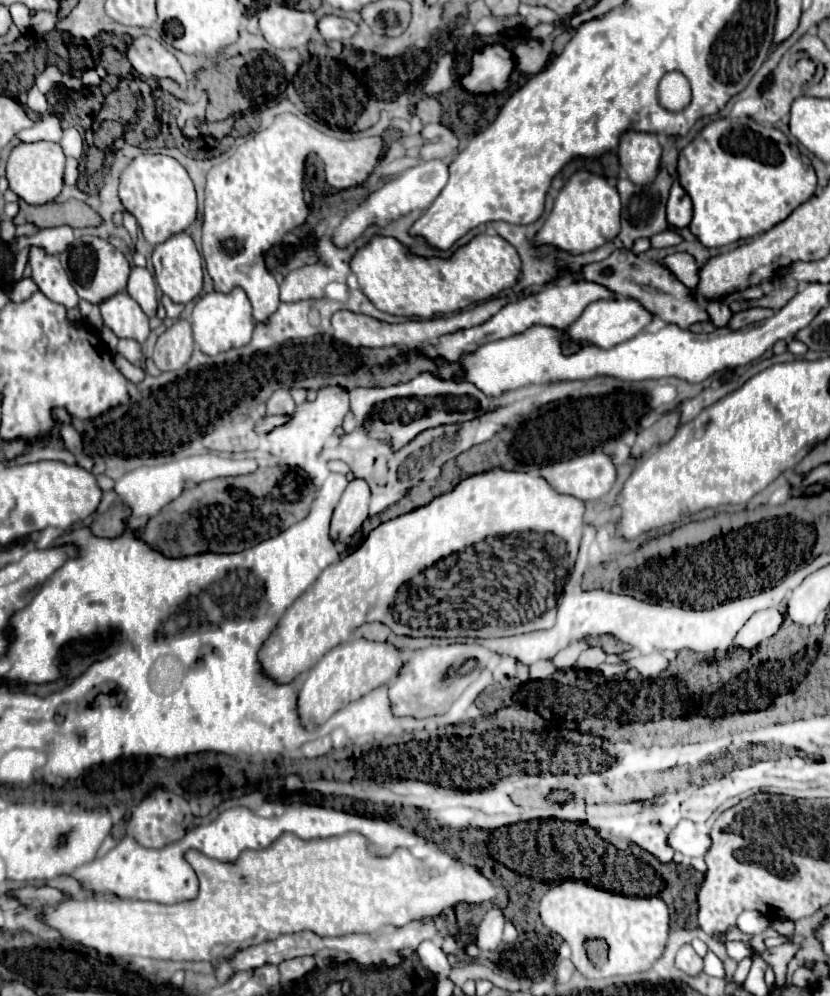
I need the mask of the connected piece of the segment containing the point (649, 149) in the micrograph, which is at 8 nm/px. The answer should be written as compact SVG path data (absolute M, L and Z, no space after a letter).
M626 132L620 138L620 166L638 186L644 186L652 182L652 178L656 178L656 174L660 172L660 156L662 148L658 144L656 134Z

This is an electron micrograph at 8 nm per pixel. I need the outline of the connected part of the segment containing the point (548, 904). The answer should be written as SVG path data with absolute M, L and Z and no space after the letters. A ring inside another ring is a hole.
M574 878L550 884L542 896L542 906L538 904L538 912L544 928L558 932L570 944L576 968L586 976L596 974L596 978L648 970L664 952L670 932L670 912L660 896L632 898L612 894ZM592 940L602 940L608 946L606 962L600 968L596 968L588 958L586 944Z

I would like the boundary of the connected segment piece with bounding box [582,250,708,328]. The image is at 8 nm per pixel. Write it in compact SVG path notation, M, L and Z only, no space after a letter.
M614 250L612 256L608 256L606 260L584 266L582 276L590 282L604 284L618 298L632 298L632 300L640 302L656 318L672 322L680 328L688 328L694 322L708 320L706 310L696 302L692 292L666 266L662 266L658 262L646 262L640 256L632 254L630 250Z

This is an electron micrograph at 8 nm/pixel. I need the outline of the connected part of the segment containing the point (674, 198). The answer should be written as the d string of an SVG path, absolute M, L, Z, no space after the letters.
M678 180L672 184L666 212L668 212L668 222L674 228L686 228L692 220L692 200L688 198L688 192L680 186Z

